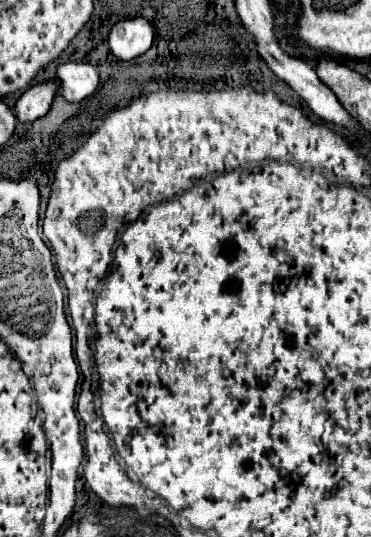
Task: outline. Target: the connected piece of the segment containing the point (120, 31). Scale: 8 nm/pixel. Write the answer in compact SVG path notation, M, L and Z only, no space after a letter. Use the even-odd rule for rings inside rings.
M126 18L116 22L108 34L108 48L120 60L142 56L154 40L154 28L146 18Z

